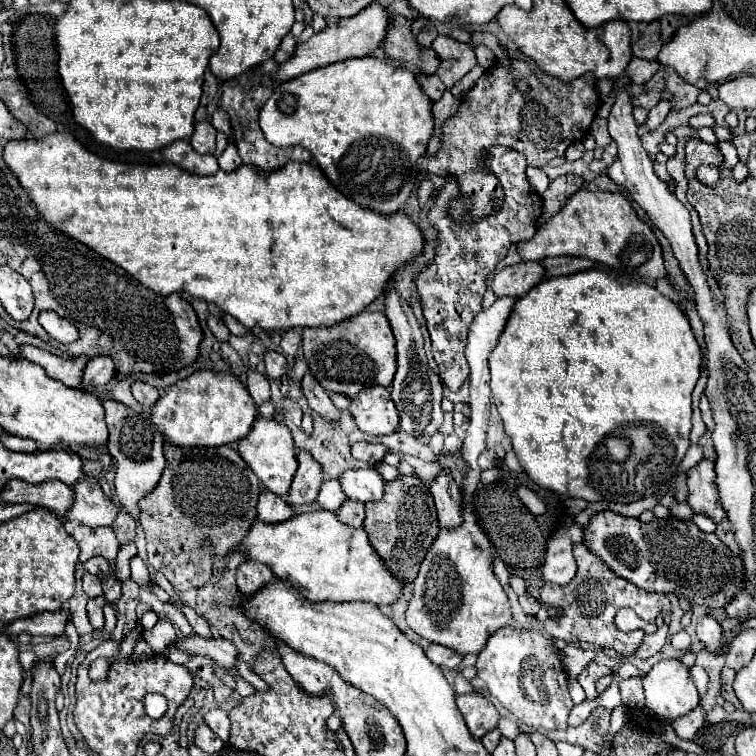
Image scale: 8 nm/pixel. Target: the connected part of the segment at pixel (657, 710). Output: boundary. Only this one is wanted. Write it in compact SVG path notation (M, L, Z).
M661 660L643 678L647 710L665 724L693 712L699 706L699 694L679 660Z

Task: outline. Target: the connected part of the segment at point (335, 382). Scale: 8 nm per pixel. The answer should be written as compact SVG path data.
M365 310L333 328L303 328L301 336L305 364L327 392L353 398L367 386L391 386L395 376L395 336L385 314Z

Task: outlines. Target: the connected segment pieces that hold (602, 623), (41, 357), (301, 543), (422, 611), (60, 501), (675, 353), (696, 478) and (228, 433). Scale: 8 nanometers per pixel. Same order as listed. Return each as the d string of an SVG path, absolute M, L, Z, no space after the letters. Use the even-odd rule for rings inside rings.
M579 542L573 546L573 556L577 562L577 576L573 578L571 584L567 586L555 586L555 584L545 584L541 588L541 602L545 606L557 608L561 614L545 624L545 630L559 640L565 642L589 642L597 648L615 648L619 656L629 658L633 652L641 646L645 632L635 630L635 632L621 632L615 626L615 614L619 608L633 608L639 618L645 622L655 622L659 612L669 614L669 598L665 594L655 594L655 592L645 592L637 588L635 584L627 582L625 578L619 578L601 558L597 558L585 542Z
M23 344L21 346L21 356L39 364L41 368L45 368L45 372L63 382L65 386L71 386L71 388L79 388L81 384L81 372L83 372L83 366L87 364L89 358L69 358L69 360L63 360L55 354L49 354L47 350L41 350L41 348L35 348L35 346L29 346L29 344Z
M327 510L297 514L297 516L289 518L289 522L281 522L281 524L253 522L247 538L243 540L243 544L239 548L243 552L247 552L249 560L267 564L277 578L289 580L311 602L323 602L323 600L329 600L329 602L353 602L353 600L363 600L363 602L383 606L383 604L397 602L401 598L401 594L403 594L403 582L399 582L387 570L383 558L373 550L365 528L351 528L351 526L339 522L337 516L333 512L327 512Z
M465 502L463 524L455 530L441 528L413 582L415 590L407 608L409 628L421 638L447 646L461 656L479 654L491 634L513 622L507 594L495 578L491 562L489 538L479 528L469 502Z
M9 480L3 486L1 502L5 504L35 504L57 514L65 514L67 506L71 506L73 488L59 480L49 480L43 484L27 484L23 480Z
M597 268L543 280L535 288L531 288L527 292L527 296L519 298L515 304L515 310L499 338L499 344L491 352L491 358L489 358L493 400L505 422L505 434L513 442L513 452L517 454L517 460L523 466L523 470L527 472L527 476L541 488L547 488L557 494L565 494L571 498L583 498L587 502L601 502L601 500L609 500L613 496L613 502L621 502L621 504L629 504L629 502L637 502L647 496L653 496L677 474L677 468L691 444L689 442L691 392L699 380L699 366L701 366L699 346L695 342L687 316L677 308L675 302L671 302L655 286L649 286L639 278L625 278L625 276L611 274L611 272L597 270ZM631 422L651 422L651 424L659 426L659 452L649 456L651 462L639 462L639 466L621 466L623 462L619 462L619 458L615 458L607 450L605 444L607 444L607 438L611 436L611 432L617 432L617 428L621 424L631 424Z
M701 460L687 472L687 488L689 488L687 504L693 508L693 512L705 514L715 524L719 524L725 516L725 510L717 494L715 470L711 460Z
M199 370L163 392L163 396L153 406L151 422L159 428L163 440L171 446L213 448L241 440L249 432L255 416L257 408L253 398L233 374Z

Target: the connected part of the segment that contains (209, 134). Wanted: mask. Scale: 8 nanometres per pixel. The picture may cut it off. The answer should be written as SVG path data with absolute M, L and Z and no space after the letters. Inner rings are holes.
M197 122L191 136L191 146L199 154L215 154L215 128L209 122Z

